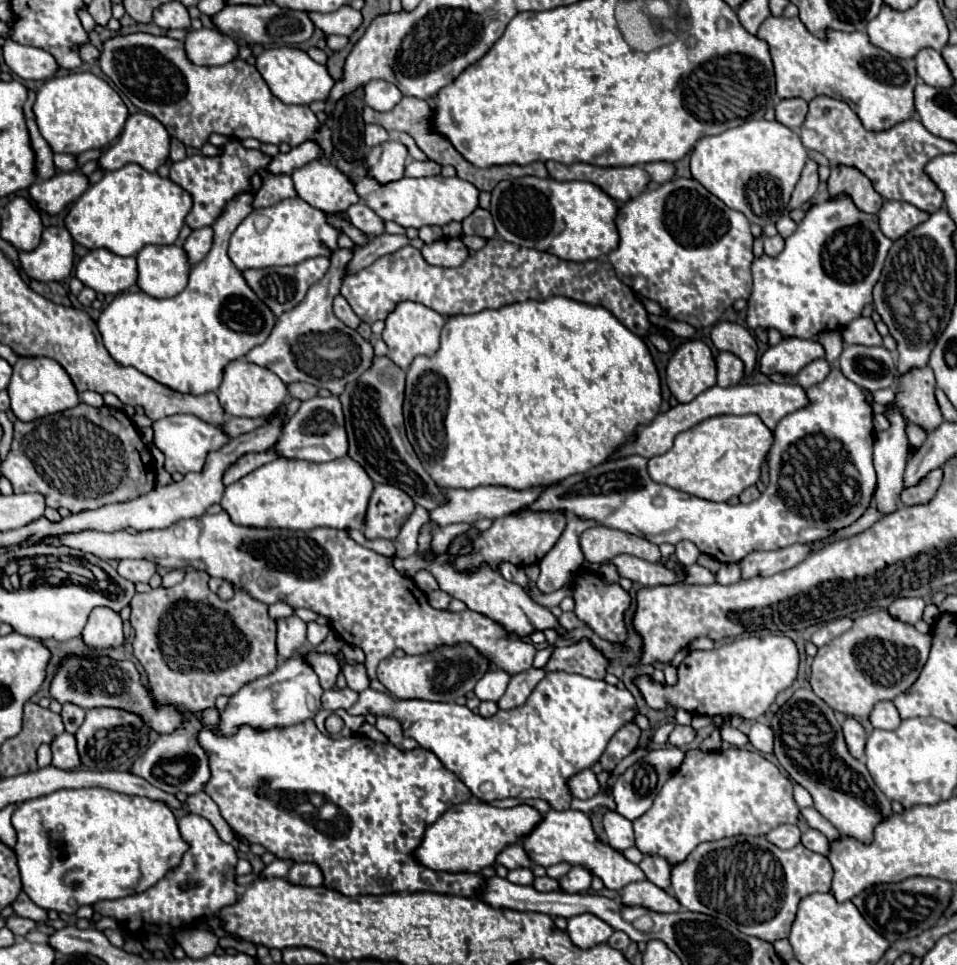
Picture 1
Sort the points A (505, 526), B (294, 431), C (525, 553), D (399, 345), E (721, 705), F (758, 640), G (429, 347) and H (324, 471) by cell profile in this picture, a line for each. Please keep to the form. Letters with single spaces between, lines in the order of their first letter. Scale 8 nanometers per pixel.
A C
B
D G
E F
H

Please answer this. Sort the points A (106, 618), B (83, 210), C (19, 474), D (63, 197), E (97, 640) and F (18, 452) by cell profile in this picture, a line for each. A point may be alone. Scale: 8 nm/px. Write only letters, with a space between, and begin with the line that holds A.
A E
B
C F
D

